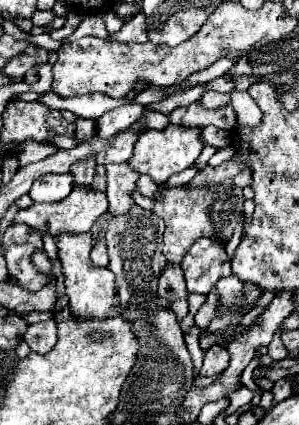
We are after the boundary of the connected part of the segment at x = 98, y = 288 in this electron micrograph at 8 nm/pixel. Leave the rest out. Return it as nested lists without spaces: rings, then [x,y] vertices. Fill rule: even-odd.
[[[58,234],[56,236],[56,246],[58,246],[58,258],[62,262],[62,274],[64,274],[64,286],[66,286],[66,296],[70,298],[70,308],[76,316],[88,316],[88,318],[98,318],[106,320],[106,312],[114,304],[116,296],[116,284],[114,276],[108,268],[100,268],[92,264],[90,260],[90,250],[92,250],[92,234]]]

